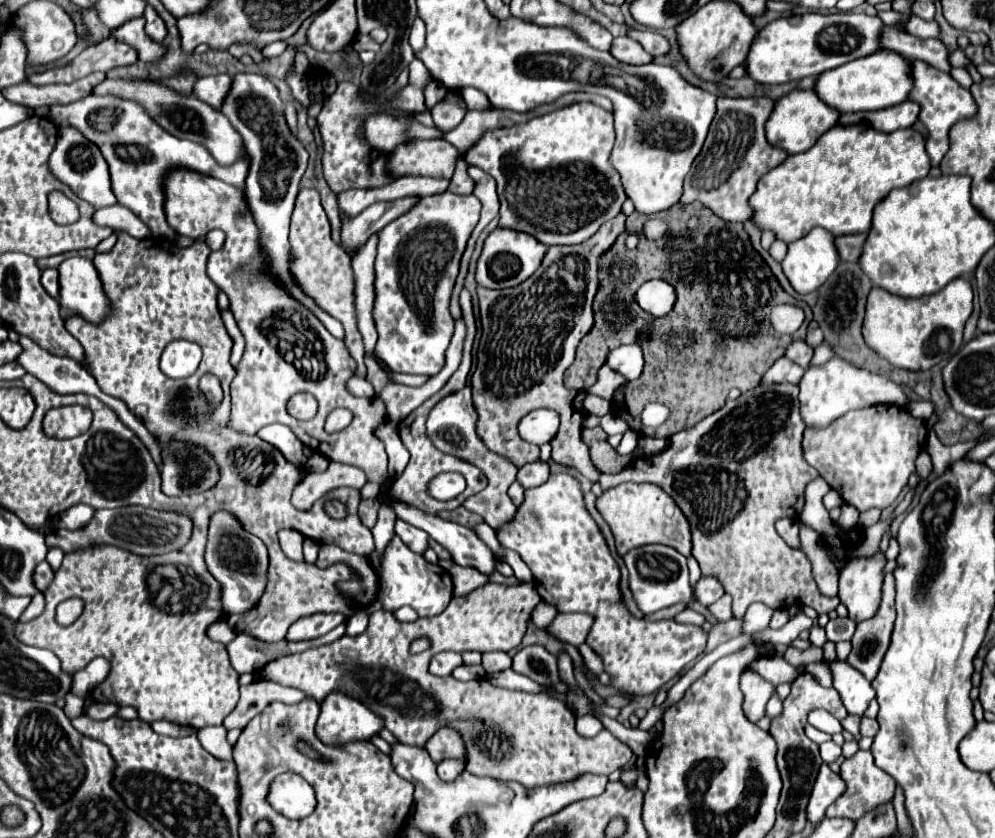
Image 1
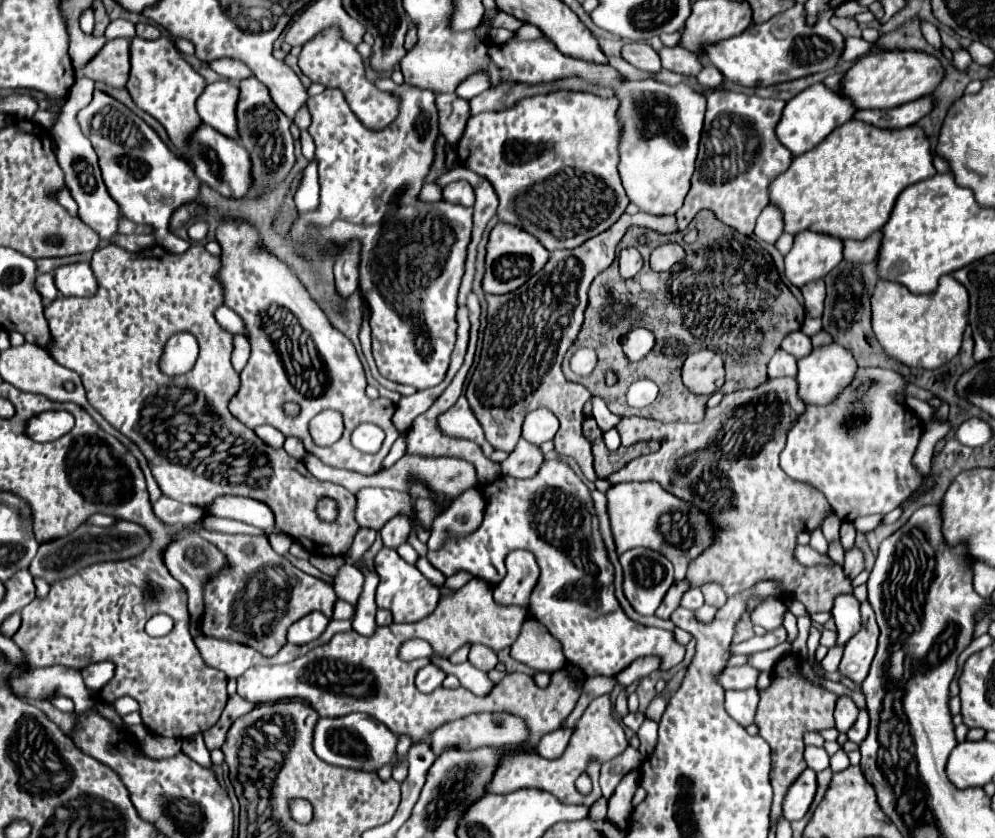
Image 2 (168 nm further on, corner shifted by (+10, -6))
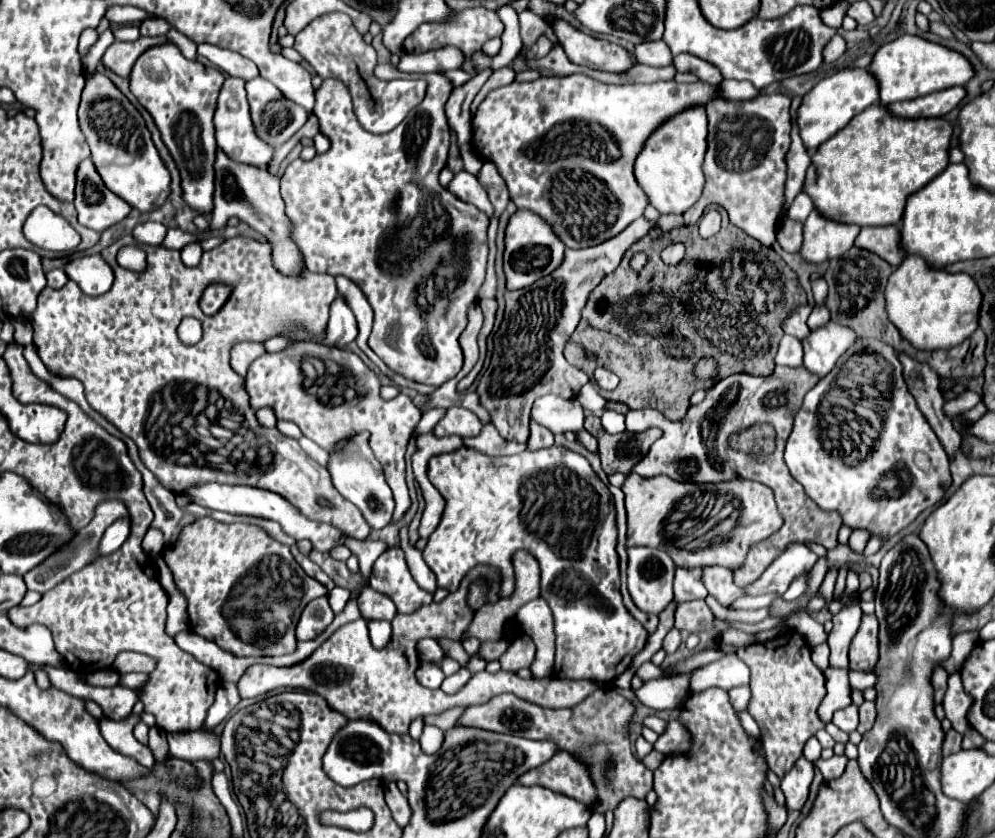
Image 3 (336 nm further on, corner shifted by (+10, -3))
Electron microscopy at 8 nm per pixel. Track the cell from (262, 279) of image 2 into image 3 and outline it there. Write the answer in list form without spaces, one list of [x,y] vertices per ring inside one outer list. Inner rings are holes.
[[[303,341],[283,353],[265,353],[259,359],[255,359],[249,367],[245,387],[249,391],[253,409],[261,409],[261,407],[275,409],[277,419],[287,419],[287,421],[297,423],[303,435],[315,441],[317,445],[321,445],[325,451],[329,451],[329,447],[333,447],[333,439],[341,439],[341,435],[353,435],[353,431],[363,431],[363,429],[369,431],[371,433],[369,445],[373,447],[377,461],[385,467],[385,477],[397,503],[393,521],[399,521],[403,513],[411,507],[411,499],[409,499],[407,485],[405,485],[405,459],[403,457],[405,457],[407,443],[415,431],[415,425],[421,419],[421,411],[413,405],[411,397],[403,393],[395,397],[393,401],[385,401],[381,397],[381,383],[377,375],[357,355],[353,355],[347,349],[321,347],[319,343]]]

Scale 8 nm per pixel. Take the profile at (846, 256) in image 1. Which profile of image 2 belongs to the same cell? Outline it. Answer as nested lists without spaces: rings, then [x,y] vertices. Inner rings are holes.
[[[873,232],[869,238],[865,238],[861,242],[845,240],[843,242],[843,260],[847,260],[847,262],[875,262],[879,244],[881,244],[881,232]]]

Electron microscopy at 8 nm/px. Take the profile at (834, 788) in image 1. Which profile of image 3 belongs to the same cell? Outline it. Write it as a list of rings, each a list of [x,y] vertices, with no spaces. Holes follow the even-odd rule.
[[[801,755],[791,771],[787,771],[781,779],[781,791],[785,793],[787,809],[801,809],[809,795],[809,785],[813,781],[813,765]]]

